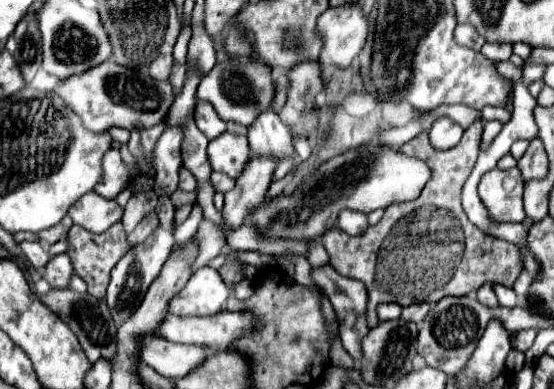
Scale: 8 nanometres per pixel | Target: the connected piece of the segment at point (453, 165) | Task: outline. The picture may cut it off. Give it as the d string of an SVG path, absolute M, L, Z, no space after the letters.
M475 120L463 132L463 138L455 148L435 150L429 144L427 134L421 132L417 138L413 138L411 142L407 142L399 148L399 154L415 156L415 158L427 162L427 166L431 170L431 180L423 188L421 196L411 202L395 202L395 204L387 206L383 218L375 226L369 226L369 230L363 232L361 236L349 236L339 228L329 228L323 234L323 246L329 254L329 264L341 276L361 280L367 286L367 294L369 294L369 298L367 298L369 300L367 302L367 326L369 328L375 328L379 324L377 306L383 302L395 302L401 306L409 306L415 302L439 302L445 296L473 294L485 282L499 282L507 288L513 288L515 280L519 278L519 274L523 270L519 248L507 240L497 240L497 238L483 234L477 226L473 226L467 220L467 216L461 208L461 188L475 166L479 146L481 146L481 134L483 134L483 122Z

